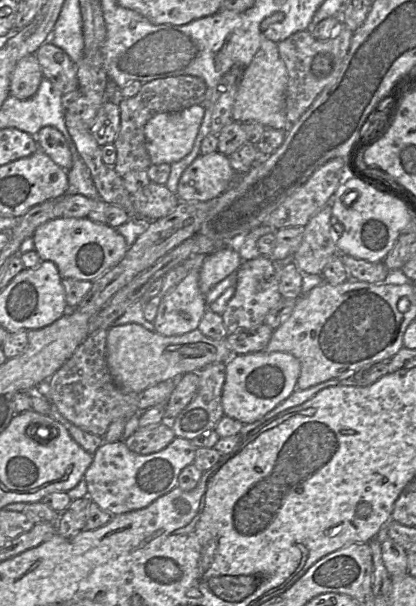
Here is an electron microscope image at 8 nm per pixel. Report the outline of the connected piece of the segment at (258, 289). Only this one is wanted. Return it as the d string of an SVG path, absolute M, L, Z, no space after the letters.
M260 255L255 259L243 261L236 274L235 294L222 314L227 335L264 324L269 311L282 299L279 291L279 270L269 257Z

